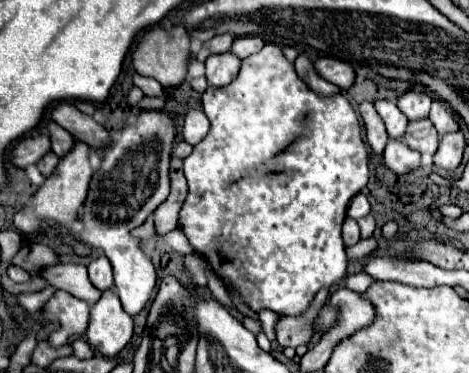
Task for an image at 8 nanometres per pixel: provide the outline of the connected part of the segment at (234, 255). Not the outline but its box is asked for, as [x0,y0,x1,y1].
[179,44,369,316]

